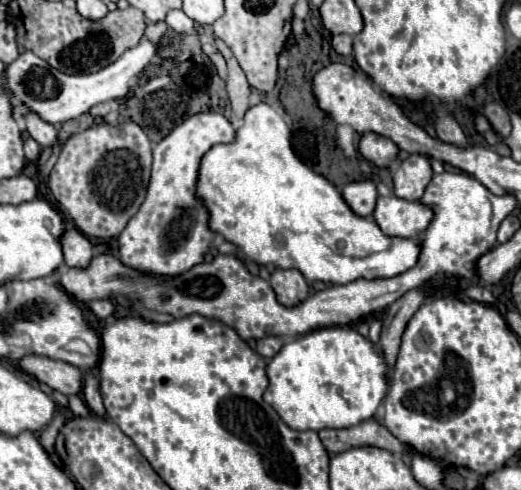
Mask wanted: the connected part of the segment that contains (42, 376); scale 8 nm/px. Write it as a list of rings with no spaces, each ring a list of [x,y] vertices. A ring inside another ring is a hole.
[[[27,356],[21,360],[21,368],[33,374],[39,382],[45,382],[51,390],[57,390],[65,396],[81,392],[81,372],[71,364],[41,356]]]

